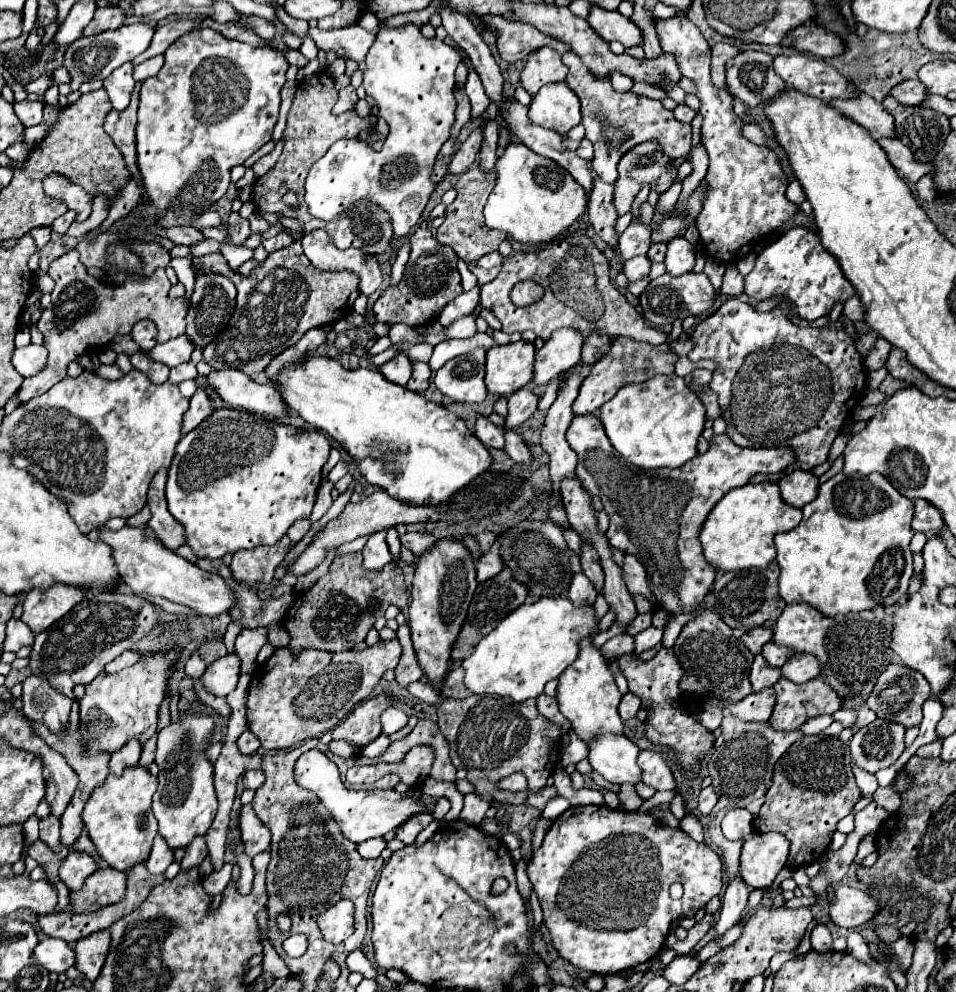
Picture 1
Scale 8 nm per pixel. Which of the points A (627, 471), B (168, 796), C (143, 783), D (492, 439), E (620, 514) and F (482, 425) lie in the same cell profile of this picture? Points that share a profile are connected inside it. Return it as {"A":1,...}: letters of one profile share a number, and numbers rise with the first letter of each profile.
{"A":1,"B":2,"C":3,"D":4,"E":1,"F":4}

